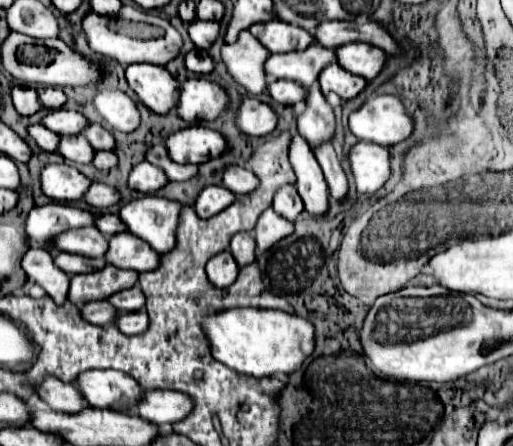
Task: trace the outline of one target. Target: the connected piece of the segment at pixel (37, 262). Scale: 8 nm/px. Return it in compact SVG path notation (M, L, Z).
M31 247L23 261L21 261L29 281L41 285L49 297L53 297L55 303L65 303L67 301L67 291L69 291L69 281L71 277L63 271L59 271L59 267L55 267L53 263L53 257L39 249L39 247Z

